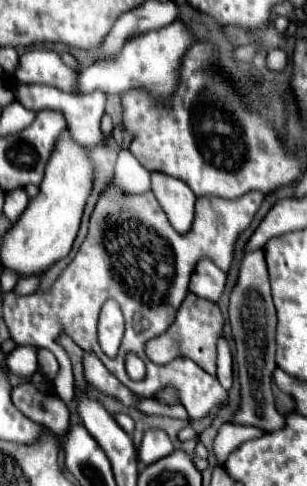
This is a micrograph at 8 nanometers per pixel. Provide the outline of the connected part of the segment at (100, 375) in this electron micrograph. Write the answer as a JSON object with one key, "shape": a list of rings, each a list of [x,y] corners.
{"shape":[[[84,353],[84,375],[92,387],[120,399],[126,407],[134,407],[136,395],[130,389],[126,389],[114,375],[110,375],[94,353]]]}

